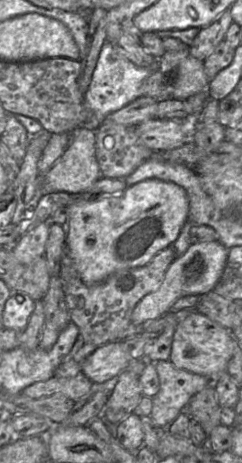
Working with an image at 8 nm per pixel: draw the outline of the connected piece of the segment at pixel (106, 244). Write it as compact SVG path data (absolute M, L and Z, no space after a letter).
M146 179L124 190L89 200L77 201L68 207L66 248L74 265L87 285L96 285L124 269L141 267L179 236L188 218L189 200L184 188L159 179Z

